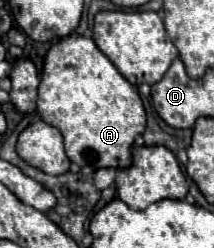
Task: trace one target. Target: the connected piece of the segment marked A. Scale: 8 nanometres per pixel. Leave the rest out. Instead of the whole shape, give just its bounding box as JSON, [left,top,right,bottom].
[37,36,145,168]

